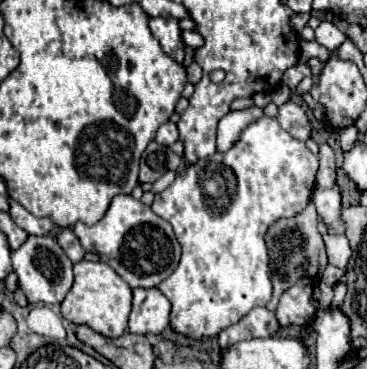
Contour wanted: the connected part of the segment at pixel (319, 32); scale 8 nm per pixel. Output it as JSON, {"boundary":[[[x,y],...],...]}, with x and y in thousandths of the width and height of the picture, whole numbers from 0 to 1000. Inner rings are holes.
{"boundary":[[[880,54],[880,60],[858,76],[858,103],[864,103],[864,114],[869,114],[869,119],[880,119],[886,130],[907,136],[907,130],[929,125],[929,119],[940,114],[940,103],[946,103],[946,98],[940,98],[918,70],[907,70],[902,60]]]}

